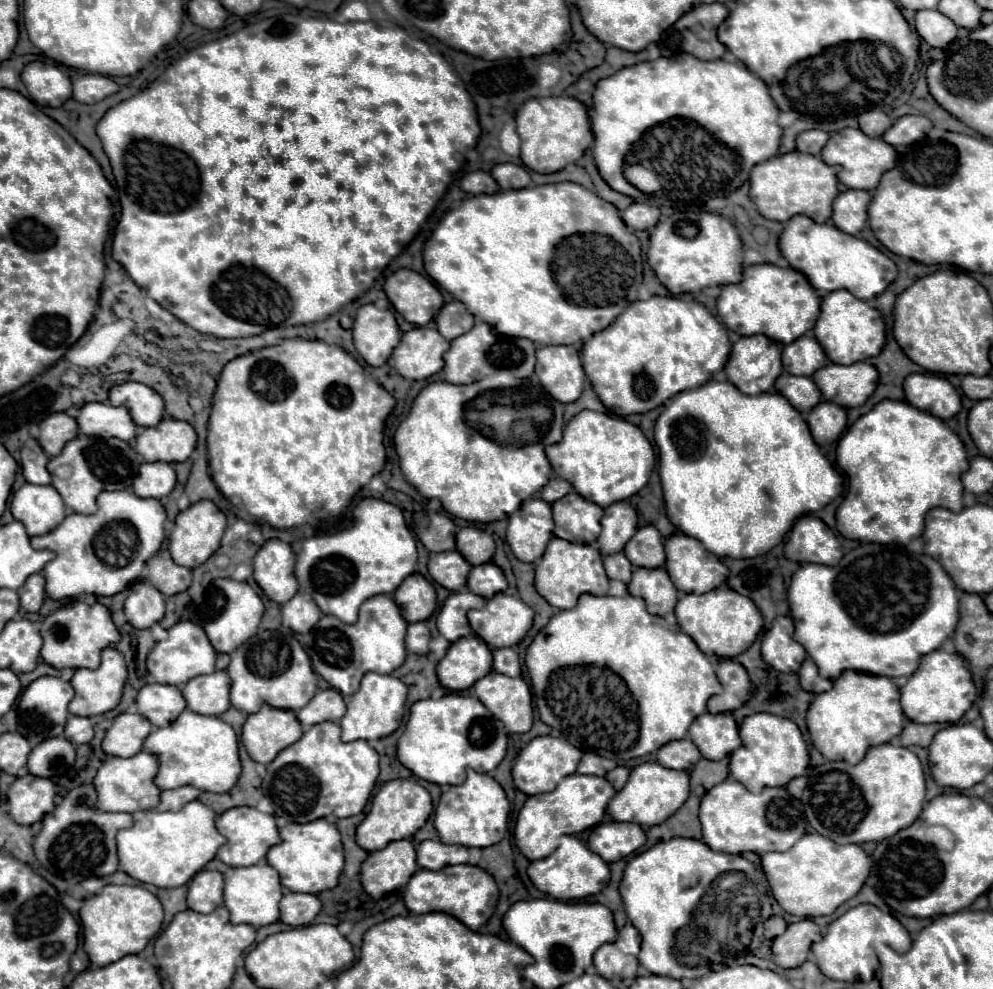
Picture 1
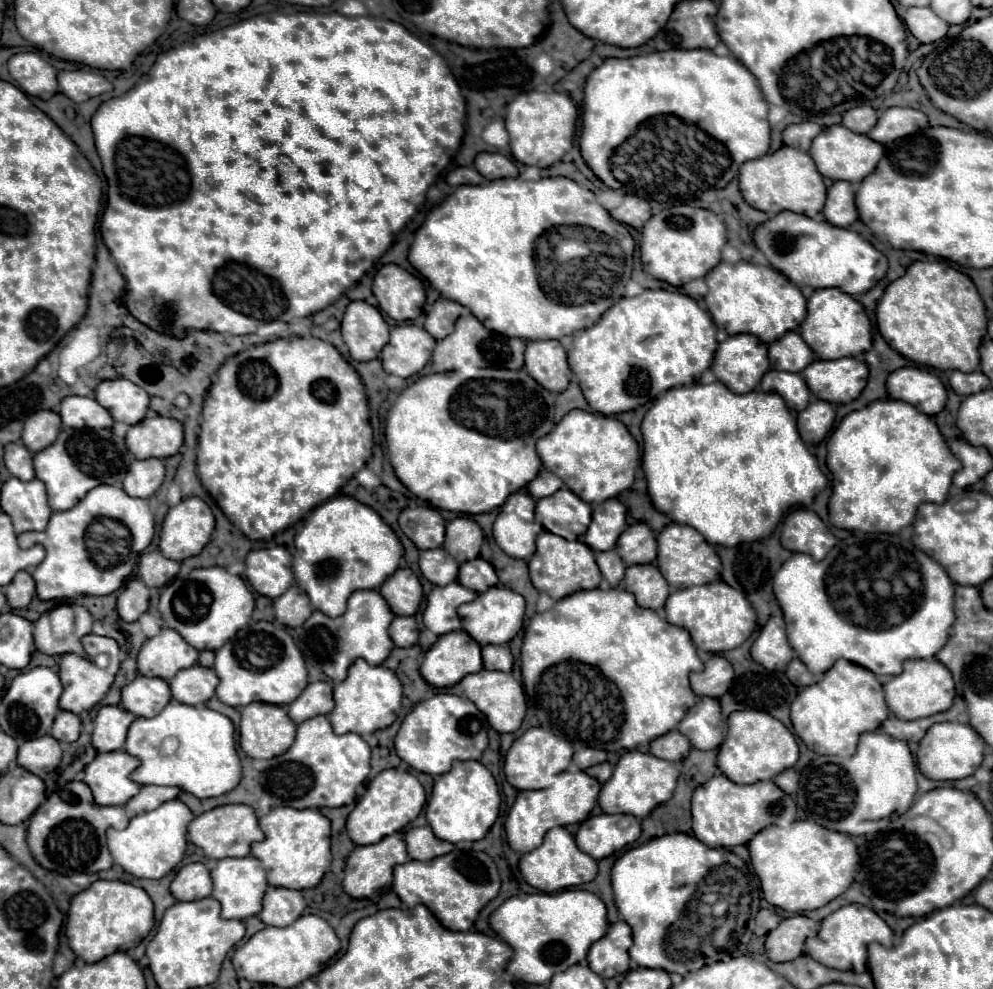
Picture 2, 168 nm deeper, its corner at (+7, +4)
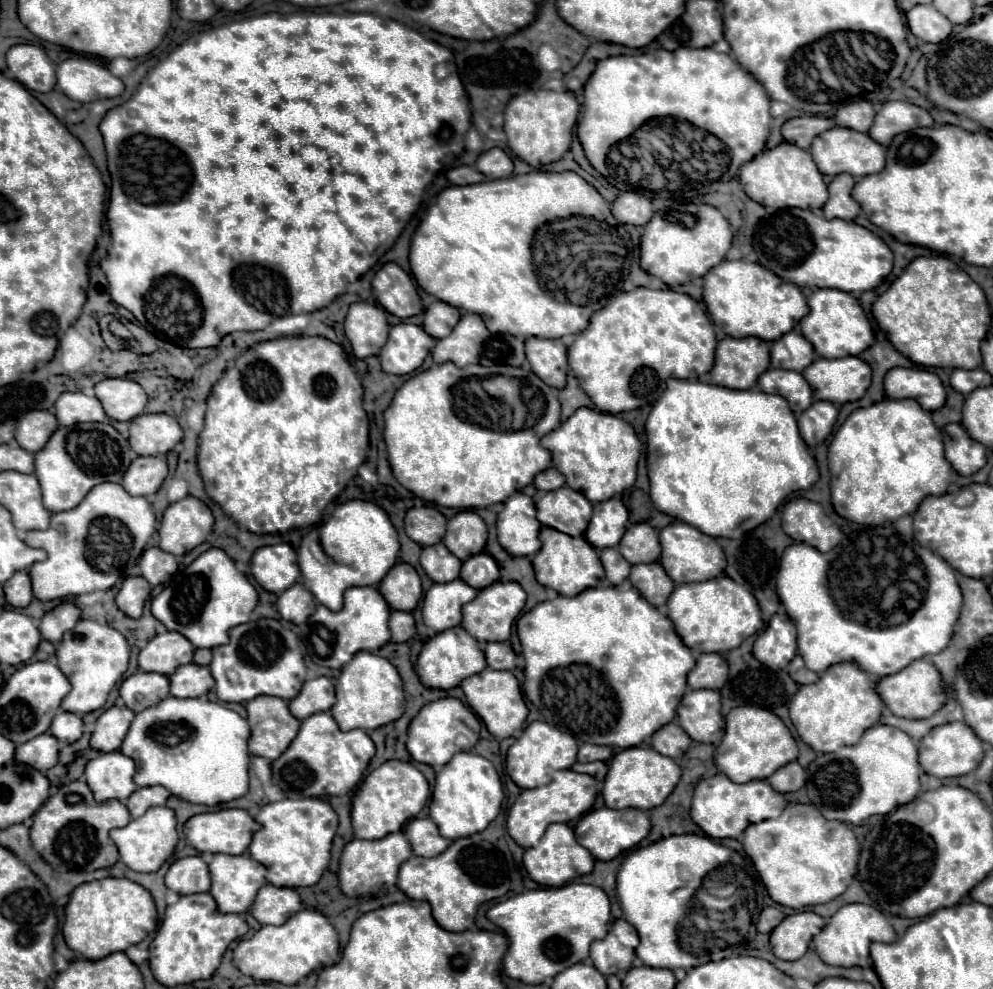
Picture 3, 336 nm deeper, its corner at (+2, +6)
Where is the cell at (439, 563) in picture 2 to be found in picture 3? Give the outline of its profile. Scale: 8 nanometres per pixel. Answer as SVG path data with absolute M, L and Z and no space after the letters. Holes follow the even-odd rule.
M438 543L422 549L420 565L434 583L446 583L460 577L462 561L458 561L458 557L454 557L444 543Z

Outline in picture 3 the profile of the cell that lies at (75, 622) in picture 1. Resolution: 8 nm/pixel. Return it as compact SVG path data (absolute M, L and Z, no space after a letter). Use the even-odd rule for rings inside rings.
M60 603L56 609L48 611L40 621L40 635L50 643L60 643L62 633L70 631L82 619L82 611L74 603Z

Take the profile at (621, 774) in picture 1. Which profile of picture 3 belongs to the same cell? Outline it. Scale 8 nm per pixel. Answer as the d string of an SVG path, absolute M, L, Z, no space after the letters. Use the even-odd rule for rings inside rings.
M594 761L594 763L574 763L572 769L578 771L578 773L588 773L588 775L592 775L596 781L604 781L604 777L606 777L606 773L608 773L606 763L602 763L602 761Z

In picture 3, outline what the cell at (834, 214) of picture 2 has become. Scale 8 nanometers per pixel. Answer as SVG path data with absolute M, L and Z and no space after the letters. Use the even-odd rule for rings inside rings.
M840 173L834 177L834 181L828 185L830 199L824 205L824 217L826 219L844 219L844 221L854 221L856 215L860 213L860 205L852 199L852 189L854 189L854 179L848 173Z

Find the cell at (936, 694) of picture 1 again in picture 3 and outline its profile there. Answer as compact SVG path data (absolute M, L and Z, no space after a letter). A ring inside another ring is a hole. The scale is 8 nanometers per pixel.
M928 659L912 661L902 671L880 679L878 685L876 685L876 691L882 697L884 705L896 717L904 717L904 719L926 719L926 717L932 717L946 703L946 691L944 691L942 675L934 667L934 663L930 663Z

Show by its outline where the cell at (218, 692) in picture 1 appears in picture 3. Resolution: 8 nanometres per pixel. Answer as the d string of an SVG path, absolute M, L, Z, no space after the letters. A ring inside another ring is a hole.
M198 663L182 665L174 675L170 675L170 695L174 697L202 697L212 687L214 677L210 677L210 669Z

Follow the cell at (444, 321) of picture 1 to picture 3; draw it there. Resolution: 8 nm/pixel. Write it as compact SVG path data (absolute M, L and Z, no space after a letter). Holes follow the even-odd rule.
M436 301L434 305L430 305L424 315L426 317L424 317L422 327L434 339L446 337L458 325L458 321L462 317L462 313L456 307L448 305L448 303L442 303L442 301Z

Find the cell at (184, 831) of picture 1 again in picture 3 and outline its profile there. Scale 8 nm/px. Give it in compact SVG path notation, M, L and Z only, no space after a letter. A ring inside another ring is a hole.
M166 805L148 809L142 817L132 819L126 827L112 829L110 831L110 839L116 843L122 863L126 863L134 871L154 873L168 861L168 857L174 855L174 849L178 845L176 813L170 807L166 807Z

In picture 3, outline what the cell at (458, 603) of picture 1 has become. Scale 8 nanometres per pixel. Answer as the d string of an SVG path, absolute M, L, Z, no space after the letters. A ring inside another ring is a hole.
M462 579L450 583L434 583L424 597L424 623L440 633L442 629L452 629L462 621L462 605L476 597L476 589L470 589Z

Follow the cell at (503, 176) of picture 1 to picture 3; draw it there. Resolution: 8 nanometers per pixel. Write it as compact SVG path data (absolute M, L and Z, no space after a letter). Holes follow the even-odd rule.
M494 147L478 157L476 169L484 173L488 179L504 179L514 173L514 163L502 149Z

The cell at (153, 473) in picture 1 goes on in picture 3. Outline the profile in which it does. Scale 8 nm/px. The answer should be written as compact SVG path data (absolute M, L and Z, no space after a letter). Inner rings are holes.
M162 455L154 457L136 457L122 479L122 487L130 495L152 495L160 489L162 481L168 475L168 465Z

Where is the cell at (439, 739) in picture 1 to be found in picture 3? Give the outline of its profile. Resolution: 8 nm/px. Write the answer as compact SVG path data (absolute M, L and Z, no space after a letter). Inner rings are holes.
M454 697L438 699L432 703L426 703L418 711L418 715L410 721L406 749L414 761L426 763L434 769L440 769L442 765L446 765L446 761L450 761L450 757L454 753L472 751L480 739L480 729L482 729L480 719L460 699L454 699Z

